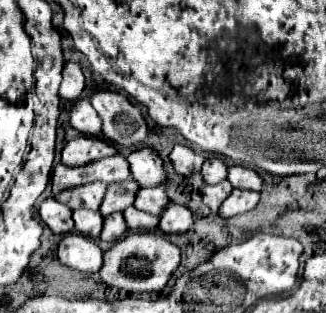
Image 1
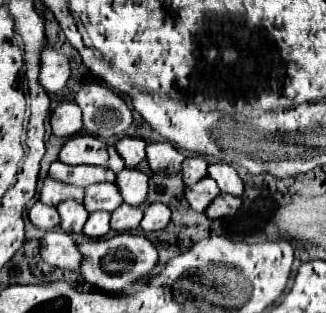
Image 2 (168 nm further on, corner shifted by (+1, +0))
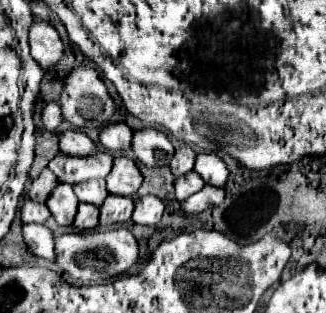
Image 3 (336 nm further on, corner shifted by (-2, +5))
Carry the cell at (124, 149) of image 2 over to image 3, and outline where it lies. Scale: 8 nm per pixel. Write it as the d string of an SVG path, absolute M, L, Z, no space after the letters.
M110 122L106 128L100 130L98 134L100 144L108 150L130 150L130 138L132 130L126 122Z

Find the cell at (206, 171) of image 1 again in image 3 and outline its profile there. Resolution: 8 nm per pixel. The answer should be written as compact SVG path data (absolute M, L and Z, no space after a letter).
M176 146L174 156L170 160L170 170L174 176L184 176L186 172L190 172L194 168L194 160L196 160L196 152L188 146Z

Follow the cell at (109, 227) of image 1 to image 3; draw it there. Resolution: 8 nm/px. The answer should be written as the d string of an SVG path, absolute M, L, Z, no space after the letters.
M78 204L78 212L74 216L74 226L78 230L92 230L98 226L98 206L94 204Z

